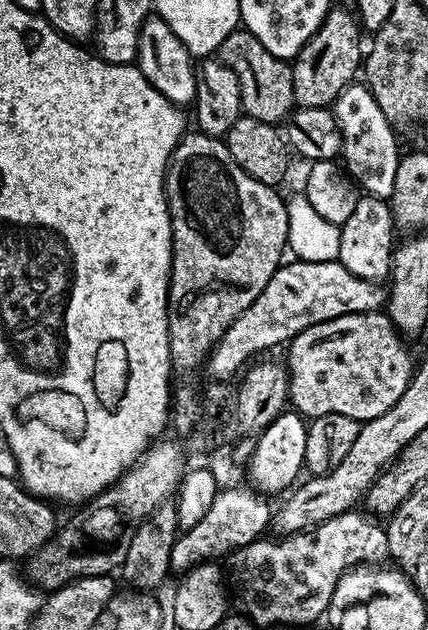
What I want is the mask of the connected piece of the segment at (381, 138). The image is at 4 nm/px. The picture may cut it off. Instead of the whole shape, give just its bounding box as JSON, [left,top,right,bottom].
[332,83,402,200]

